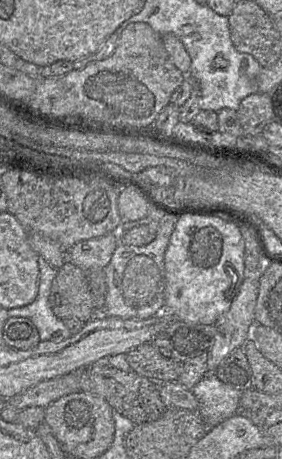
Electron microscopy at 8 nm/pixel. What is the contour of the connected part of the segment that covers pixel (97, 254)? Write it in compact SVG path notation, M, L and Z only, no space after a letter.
M113 233L78 242L67 252L70 261L83 271L103 270L110 262L118 240Z

